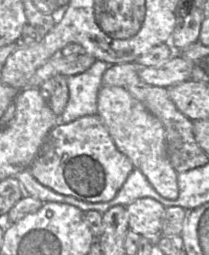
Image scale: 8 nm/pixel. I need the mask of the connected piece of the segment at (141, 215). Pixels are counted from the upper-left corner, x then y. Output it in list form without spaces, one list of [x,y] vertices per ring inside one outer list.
[[[140,198],[127,207],[129,229],[147,238],[159,238],[166,207],[153,198]]]

